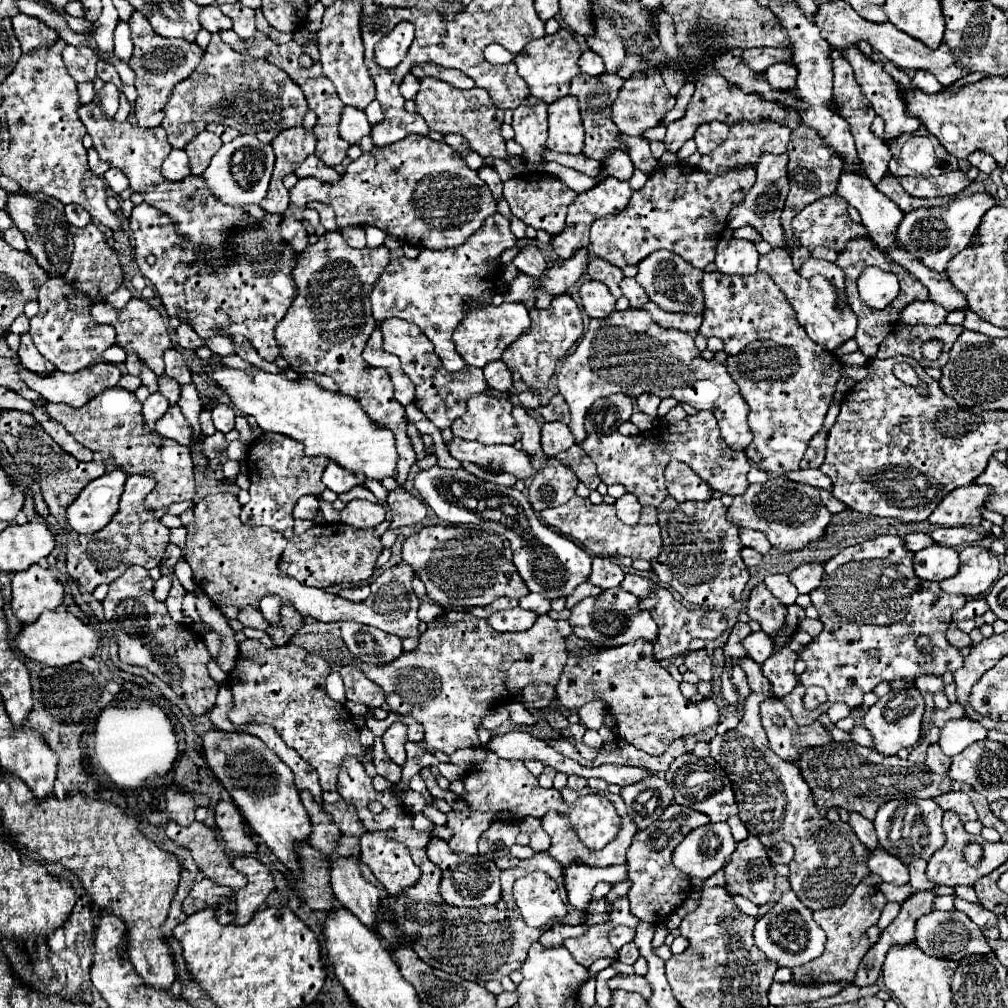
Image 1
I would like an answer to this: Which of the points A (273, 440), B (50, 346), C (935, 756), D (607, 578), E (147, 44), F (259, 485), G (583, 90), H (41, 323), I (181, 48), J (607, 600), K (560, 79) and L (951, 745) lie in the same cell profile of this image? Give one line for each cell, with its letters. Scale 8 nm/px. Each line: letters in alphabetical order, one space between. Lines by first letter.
A F
B H
C
D
E I
G
J
K
L

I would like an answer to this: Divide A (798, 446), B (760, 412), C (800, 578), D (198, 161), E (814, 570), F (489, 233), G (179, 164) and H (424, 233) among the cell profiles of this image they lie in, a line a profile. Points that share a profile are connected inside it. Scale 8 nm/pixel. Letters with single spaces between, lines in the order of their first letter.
A B
C E
D
F
G
H

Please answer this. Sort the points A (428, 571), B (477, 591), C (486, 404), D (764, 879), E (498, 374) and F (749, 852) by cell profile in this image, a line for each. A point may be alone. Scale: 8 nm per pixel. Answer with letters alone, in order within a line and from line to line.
A B
C
D F
E

